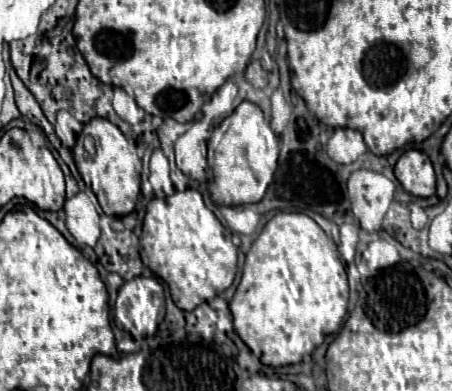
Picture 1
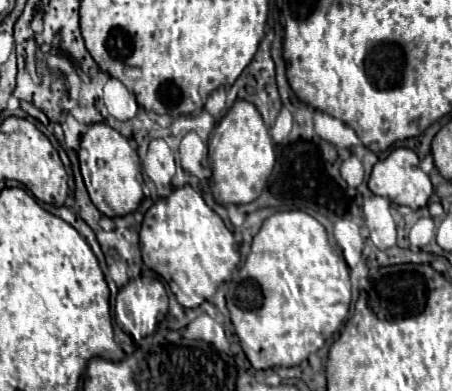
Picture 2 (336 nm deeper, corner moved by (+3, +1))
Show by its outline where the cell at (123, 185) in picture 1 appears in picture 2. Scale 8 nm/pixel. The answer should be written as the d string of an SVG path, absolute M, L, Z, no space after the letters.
M95 123L82 137L78 150L81 175L90 199L107 217L133 213L143 199L143 175L137 145L107 123Z

